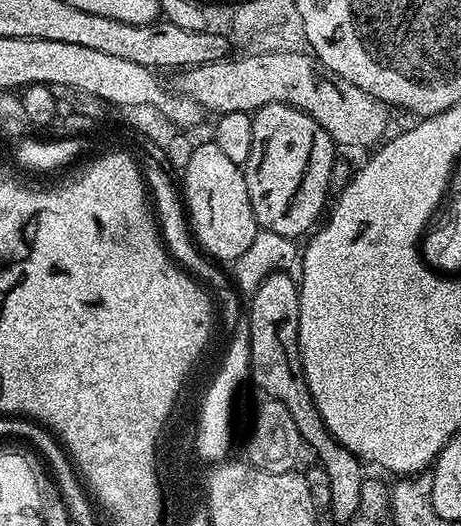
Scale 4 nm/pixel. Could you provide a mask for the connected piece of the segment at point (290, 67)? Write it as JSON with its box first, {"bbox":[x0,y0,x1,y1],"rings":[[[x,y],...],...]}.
{"bbox":[183,49,390,149],"rings":[[[299,49],[291,51],[261,50],[259,54],[244,55],[241,59],[225,57],[217,59],[215,63],[189,66],[183,72],[183,75],[185,74],[183,94],[189,95],[192,100],[199,103],[205,112],[216,111],[217,116],[235,111],[255,113],[262,105],[270,105],[271,103],[297,107],[302,113],[314,117],[314,121],[318,121],[318,125],[322,125],[322,129],[326,129],[326,133],[332,135],[333,143],[340,149],[344,149],[344,147],[368,147],[367,149],[372,149],[385,138],[384,130],[388,127],[388,114],[390,114],[388,104],[380,99],[375,99],[370,93],[358,89],[358,85],[354,85],[350,81],[337,79],[327,67],[321,64],[319,59],[311,54],[308,54],[309,56],[303,55]]]}

